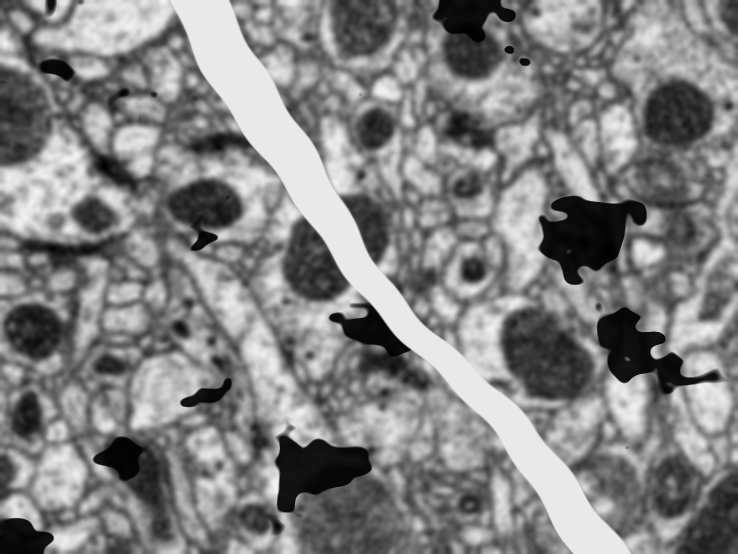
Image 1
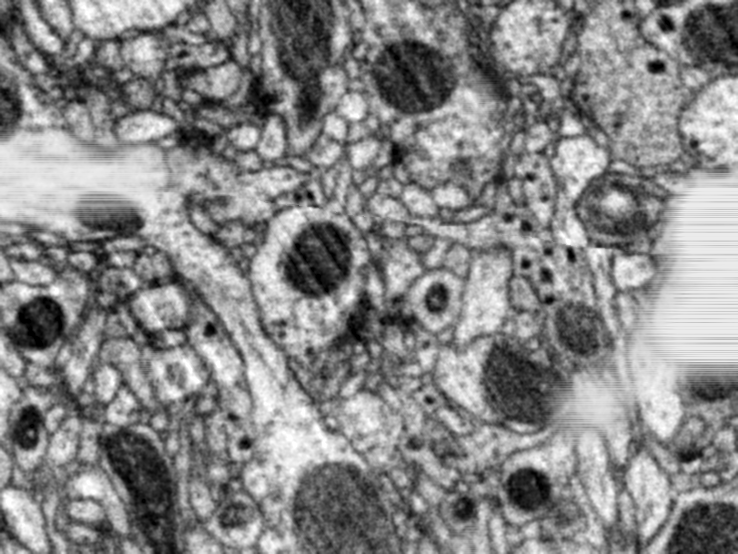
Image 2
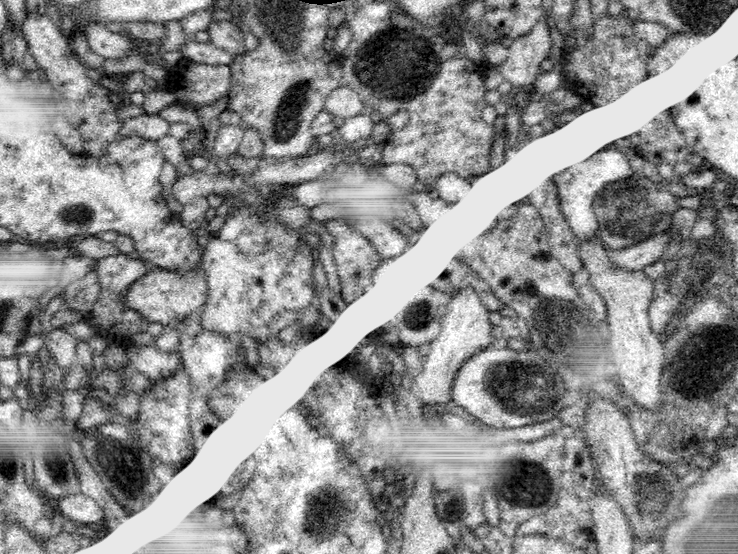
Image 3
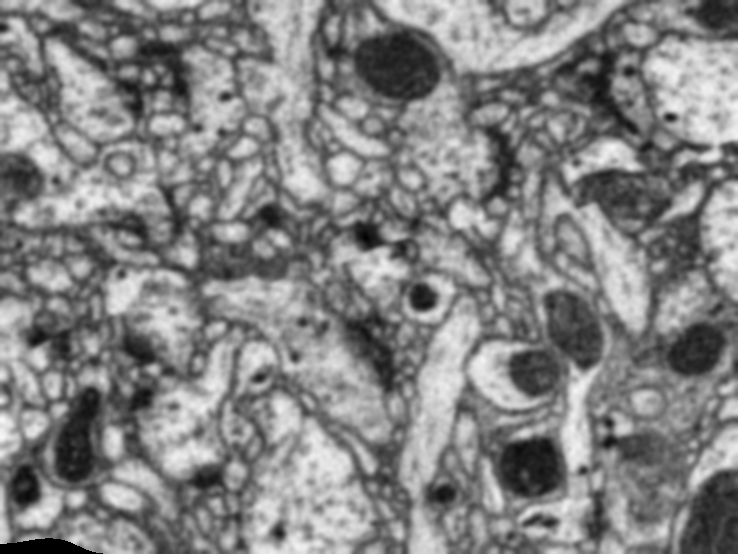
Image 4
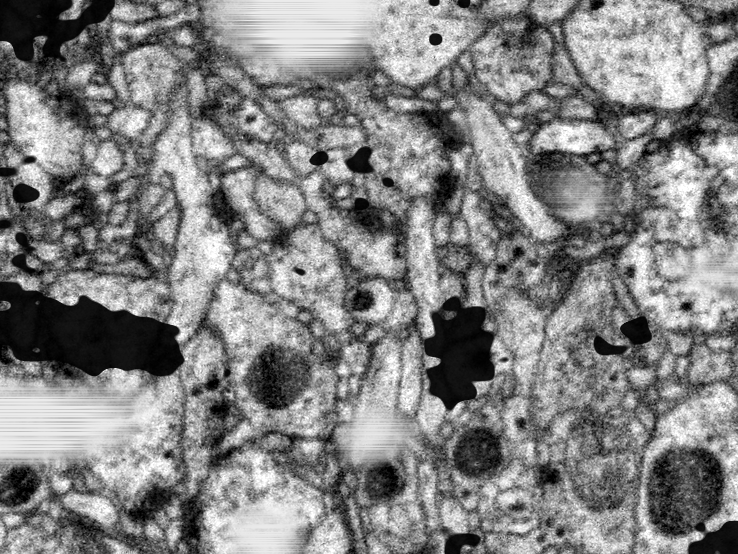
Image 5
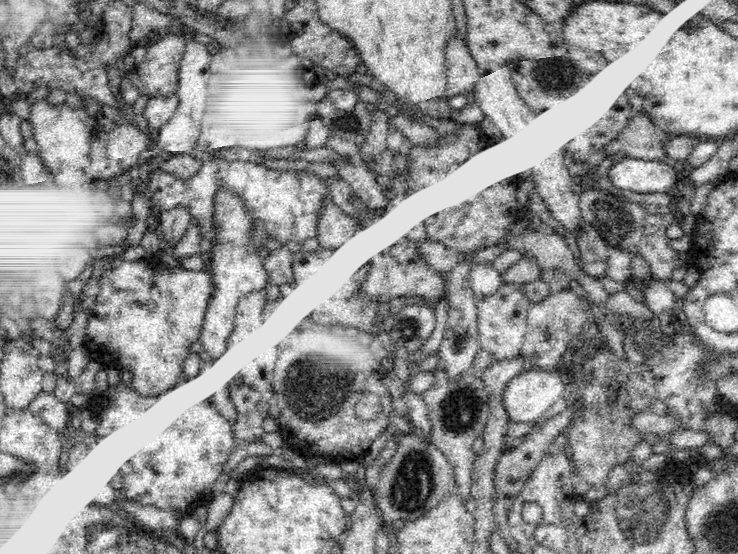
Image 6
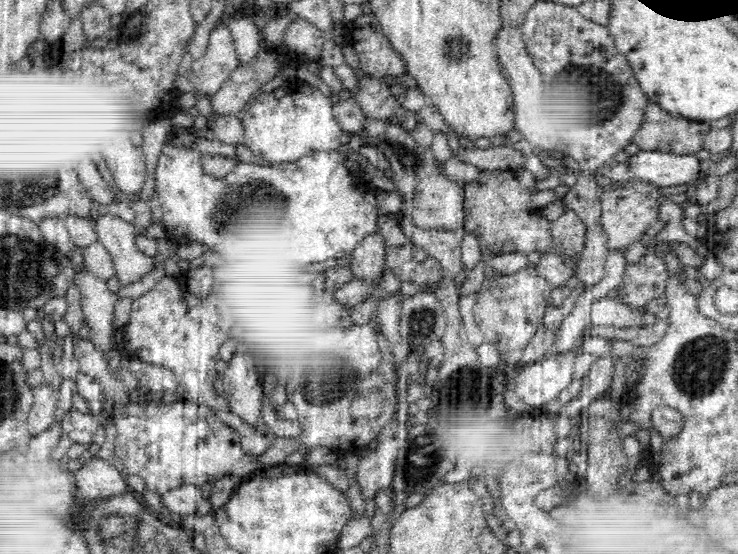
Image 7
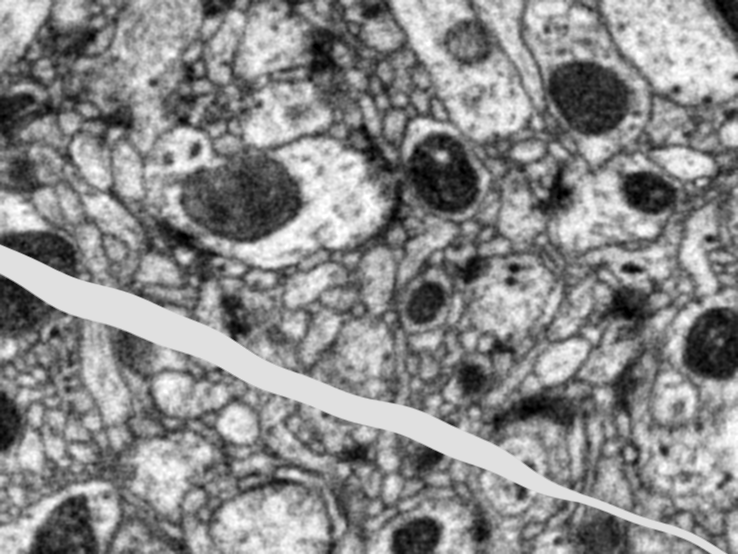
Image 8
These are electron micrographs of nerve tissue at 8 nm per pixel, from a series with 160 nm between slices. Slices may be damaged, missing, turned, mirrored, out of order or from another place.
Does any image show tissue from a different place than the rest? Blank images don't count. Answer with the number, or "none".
none

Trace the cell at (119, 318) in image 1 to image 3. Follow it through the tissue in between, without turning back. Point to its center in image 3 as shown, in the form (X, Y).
(161, 296)

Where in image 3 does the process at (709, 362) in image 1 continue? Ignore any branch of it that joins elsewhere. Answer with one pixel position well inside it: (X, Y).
(637, 355)

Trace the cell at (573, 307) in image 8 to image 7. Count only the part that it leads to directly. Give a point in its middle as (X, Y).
(592, 97)

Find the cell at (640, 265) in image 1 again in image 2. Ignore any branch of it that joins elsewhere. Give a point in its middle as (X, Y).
(630, 269)

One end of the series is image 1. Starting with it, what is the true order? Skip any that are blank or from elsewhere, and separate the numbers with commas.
1, 2, 3, 4, 5, 6, 7, 8

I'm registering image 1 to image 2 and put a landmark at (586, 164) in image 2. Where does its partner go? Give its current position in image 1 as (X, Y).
(634, 142)

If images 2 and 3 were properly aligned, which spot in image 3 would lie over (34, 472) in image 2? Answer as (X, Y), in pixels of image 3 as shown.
(10, 472)

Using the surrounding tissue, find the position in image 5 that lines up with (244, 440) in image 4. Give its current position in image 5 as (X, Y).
(191, 447)

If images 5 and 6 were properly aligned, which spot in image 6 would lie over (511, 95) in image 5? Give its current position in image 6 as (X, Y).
(549, 99)

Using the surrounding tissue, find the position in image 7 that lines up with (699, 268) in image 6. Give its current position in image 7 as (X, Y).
(701, 254)

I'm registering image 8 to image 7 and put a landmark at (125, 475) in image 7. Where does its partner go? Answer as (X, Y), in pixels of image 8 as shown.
(117, 493)

